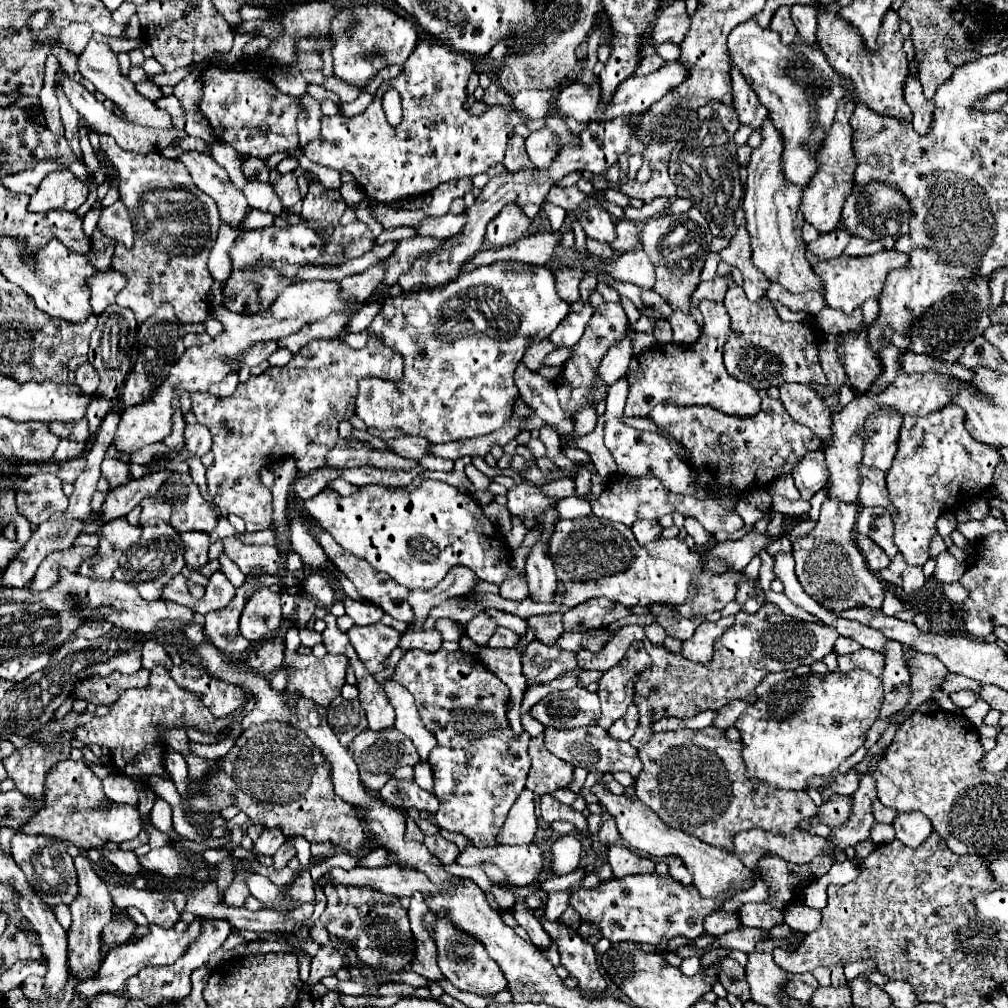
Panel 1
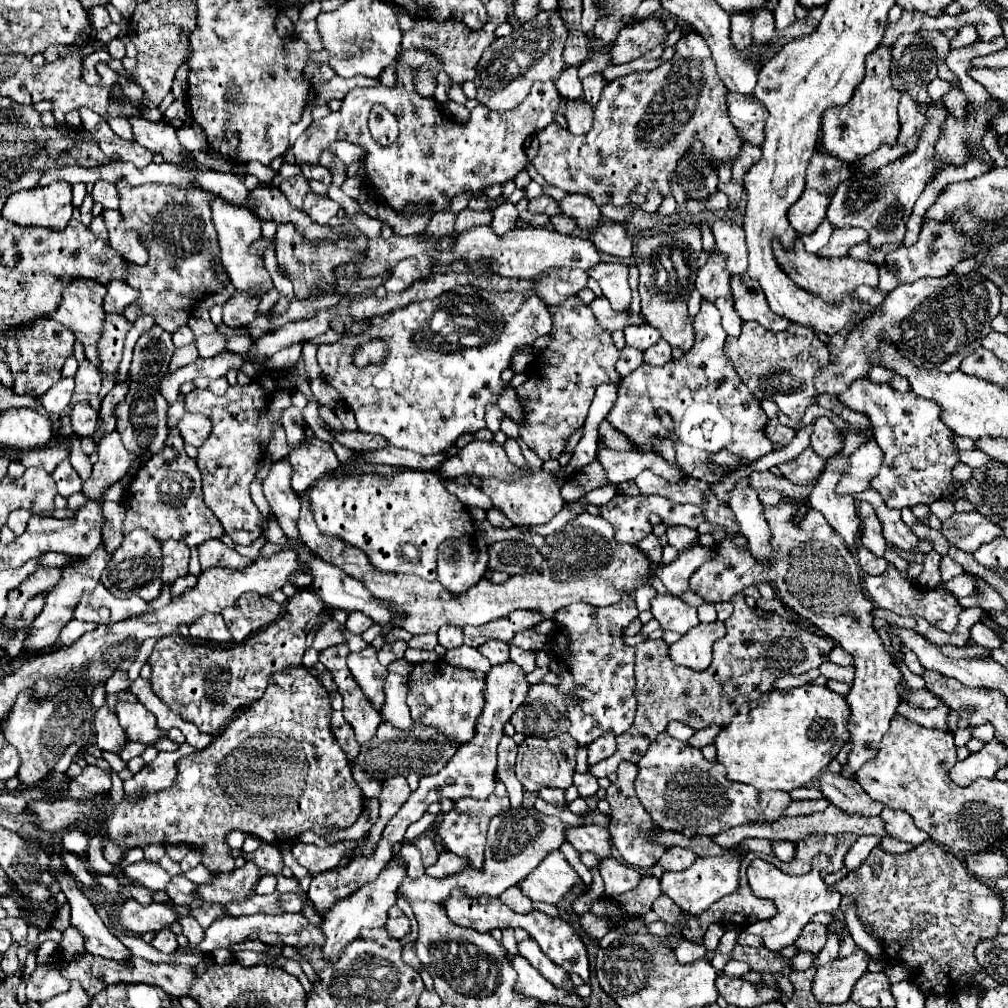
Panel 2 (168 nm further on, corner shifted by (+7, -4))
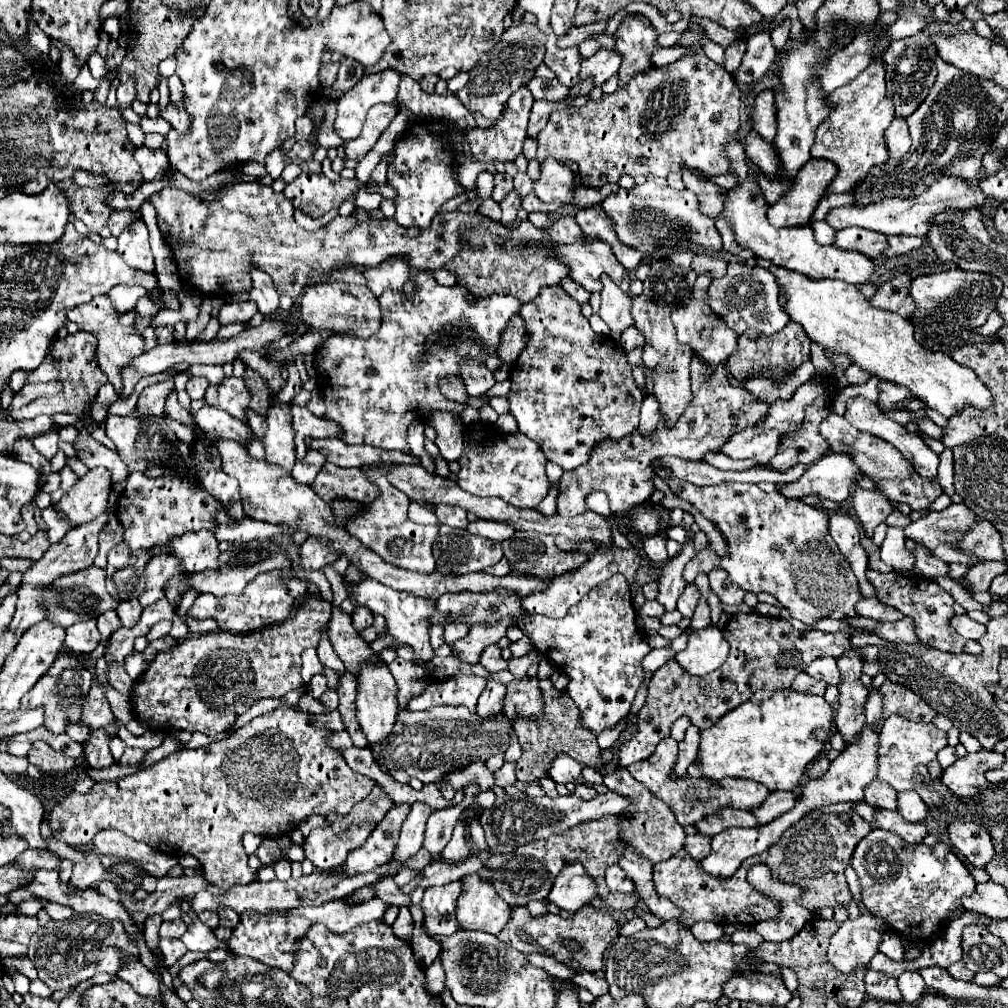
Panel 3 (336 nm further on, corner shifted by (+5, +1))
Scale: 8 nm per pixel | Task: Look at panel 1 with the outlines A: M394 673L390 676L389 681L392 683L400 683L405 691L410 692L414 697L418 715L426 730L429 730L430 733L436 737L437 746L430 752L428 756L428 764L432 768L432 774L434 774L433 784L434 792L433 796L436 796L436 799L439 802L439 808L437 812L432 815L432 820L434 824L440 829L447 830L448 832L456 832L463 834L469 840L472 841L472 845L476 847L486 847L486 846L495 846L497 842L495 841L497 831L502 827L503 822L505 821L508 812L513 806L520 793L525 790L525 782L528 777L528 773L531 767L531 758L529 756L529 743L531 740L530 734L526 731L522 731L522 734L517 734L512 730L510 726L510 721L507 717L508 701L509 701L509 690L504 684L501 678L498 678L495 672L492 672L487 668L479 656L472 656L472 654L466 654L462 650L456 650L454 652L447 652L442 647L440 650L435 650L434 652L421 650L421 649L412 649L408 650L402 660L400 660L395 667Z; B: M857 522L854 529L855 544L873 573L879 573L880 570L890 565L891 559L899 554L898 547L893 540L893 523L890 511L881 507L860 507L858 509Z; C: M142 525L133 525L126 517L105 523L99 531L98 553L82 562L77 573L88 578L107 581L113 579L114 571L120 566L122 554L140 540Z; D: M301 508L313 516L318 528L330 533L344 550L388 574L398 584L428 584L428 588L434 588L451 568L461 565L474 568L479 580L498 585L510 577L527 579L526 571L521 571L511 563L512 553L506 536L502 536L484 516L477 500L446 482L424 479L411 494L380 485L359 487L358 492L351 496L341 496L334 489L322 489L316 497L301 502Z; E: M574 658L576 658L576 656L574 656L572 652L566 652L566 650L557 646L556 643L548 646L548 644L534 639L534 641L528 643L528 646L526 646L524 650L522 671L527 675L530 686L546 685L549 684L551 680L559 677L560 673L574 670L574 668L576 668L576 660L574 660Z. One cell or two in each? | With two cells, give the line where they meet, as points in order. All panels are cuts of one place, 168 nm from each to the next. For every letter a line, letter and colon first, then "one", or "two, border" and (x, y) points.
A: one
B: two, border (854, 532), (860, 531), (867, 535), (891, 558)
C: one
D: one
E: one

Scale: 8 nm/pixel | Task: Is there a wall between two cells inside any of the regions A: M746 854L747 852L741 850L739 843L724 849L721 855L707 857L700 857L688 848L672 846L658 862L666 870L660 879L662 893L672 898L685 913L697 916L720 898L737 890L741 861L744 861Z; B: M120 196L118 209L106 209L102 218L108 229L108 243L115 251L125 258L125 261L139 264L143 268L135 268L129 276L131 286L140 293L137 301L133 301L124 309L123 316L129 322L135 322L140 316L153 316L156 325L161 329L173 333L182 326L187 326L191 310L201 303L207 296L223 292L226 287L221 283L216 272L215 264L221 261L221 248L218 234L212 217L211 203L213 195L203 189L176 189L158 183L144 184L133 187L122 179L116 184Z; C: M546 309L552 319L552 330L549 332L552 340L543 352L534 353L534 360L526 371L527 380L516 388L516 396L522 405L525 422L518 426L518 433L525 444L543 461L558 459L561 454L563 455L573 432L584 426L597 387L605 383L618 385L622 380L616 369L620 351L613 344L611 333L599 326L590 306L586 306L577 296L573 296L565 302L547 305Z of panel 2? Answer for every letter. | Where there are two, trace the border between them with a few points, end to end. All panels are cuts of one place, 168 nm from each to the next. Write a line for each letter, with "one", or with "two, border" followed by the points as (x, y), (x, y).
A: two, border (700, 857), (685, 869), (666, 871)
B: two, border (118, 208), (125, 224), (139, 234), (141, 245), (147, 252), (144, 266)
C: one

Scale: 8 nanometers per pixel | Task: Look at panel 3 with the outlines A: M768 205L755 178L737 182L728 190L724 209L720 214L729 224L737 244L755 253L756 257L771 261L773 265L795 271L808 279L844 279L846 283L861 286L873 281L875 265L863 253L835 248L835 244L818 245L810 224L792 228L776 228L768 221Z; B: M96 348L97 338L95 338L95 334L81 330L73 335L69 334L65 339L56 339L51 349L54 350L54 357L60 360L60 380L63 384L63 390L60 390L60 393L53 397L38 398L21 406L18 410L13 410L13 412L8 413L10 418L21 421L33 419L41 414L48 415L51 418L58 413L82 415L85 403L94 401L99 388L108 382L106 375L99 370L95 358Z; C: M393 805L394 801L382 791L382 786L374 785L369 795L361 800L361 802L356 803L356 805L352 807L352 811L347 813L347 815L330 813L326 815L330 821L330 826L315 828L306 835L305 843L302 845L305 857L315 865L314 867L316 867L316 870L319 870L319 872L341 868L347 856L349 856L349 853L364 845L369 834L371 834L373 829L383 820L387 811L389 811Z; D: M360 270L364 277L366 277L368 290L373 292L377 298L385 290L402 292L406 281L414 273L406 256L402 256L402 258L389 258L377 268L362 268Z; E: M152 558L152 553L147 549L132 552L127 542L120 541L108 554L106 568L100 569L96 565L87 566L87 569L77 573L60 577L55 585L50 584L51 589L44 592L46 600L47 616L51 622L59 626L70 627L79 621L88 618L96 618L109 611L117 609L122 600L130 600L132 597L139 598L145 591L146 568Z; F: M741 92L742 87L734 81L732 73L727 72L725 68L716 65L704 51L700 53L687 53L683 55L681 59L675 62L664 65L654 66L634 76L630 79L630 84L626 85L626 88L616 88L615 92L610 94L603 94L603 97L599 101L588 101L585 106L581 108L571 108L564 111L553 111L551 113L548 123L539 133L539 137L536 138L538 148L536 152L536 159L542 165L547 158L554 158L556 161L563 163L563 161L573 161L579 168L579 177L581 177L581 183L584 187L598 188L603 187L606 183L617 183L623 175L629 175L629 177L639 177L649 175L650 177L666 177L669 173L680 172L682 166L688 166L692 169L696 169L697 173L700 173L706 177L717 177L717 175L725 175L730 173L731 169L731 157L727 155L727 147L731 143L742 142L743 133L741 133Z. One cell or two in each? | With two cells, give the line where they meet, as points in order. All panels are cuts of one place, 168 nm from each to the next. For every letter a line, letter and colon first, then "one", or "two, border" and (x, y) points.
A: one
B: one
C: one
D: one
E: two, border (104, 569), (106, 590), (113, 597), (121, 600)
F: one

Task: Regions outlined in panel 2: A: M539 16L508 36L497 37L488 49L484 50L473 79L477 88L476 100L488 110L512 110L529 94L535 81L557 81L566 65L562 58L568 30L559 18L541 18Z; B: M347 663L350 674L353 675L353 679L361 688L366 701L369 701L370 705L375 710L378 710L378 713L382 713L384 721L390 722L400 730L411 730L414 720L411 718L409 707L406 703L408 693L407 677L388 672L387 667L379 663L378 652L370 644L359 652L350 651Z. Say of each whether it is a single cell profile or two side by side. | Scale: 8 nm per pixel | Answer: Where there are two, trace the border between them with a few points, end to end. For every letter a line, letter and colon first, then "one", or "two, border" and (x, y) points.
A: one
B: two, border (388, 672), (383, 684), (385, 702), (381, 707), (382, 712)

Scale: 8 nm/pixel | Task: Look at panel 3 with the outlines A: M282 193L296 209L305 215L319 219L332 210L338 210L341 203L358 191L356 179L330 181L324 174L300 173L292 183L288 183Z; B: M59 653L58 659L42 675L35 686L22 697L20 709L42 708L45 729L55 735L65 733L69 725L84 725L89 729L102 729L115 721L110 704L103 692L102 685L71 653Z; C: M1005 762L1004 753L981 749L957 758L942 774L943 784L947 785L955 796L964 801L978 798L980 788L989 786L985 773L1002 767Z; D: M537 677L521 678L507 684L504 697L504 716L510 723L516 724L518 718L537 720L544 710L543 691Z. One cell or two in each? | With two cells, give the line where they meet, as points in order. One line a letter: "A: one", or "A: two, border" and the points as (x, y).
A: one
B: two, border (95, 677), (82, 703), (82, 723)
C: one
D: one

